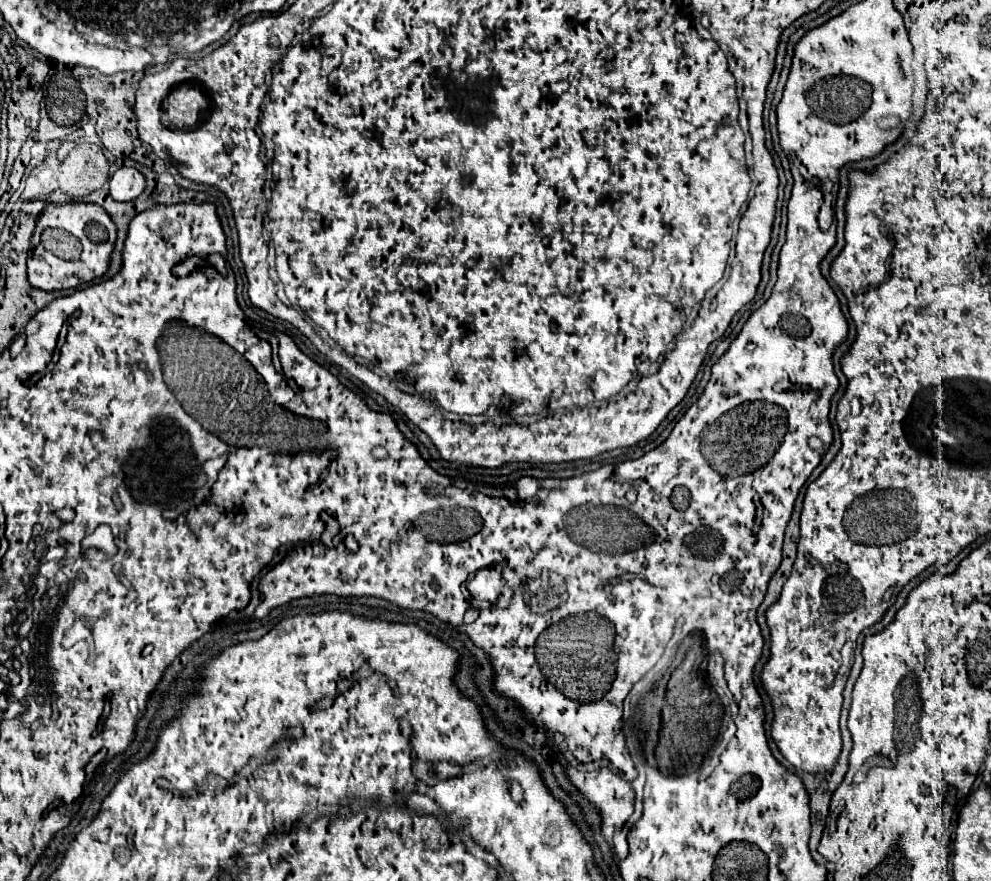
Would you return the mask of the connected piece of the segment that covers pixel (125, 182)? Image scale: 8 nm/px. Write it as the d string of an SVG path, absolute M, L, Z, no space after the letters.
M121 167L113 173L111 181L111 197L117 201L131 201L135 197L139 197L145 189L145 177L141 171L137 171L135 167Z

